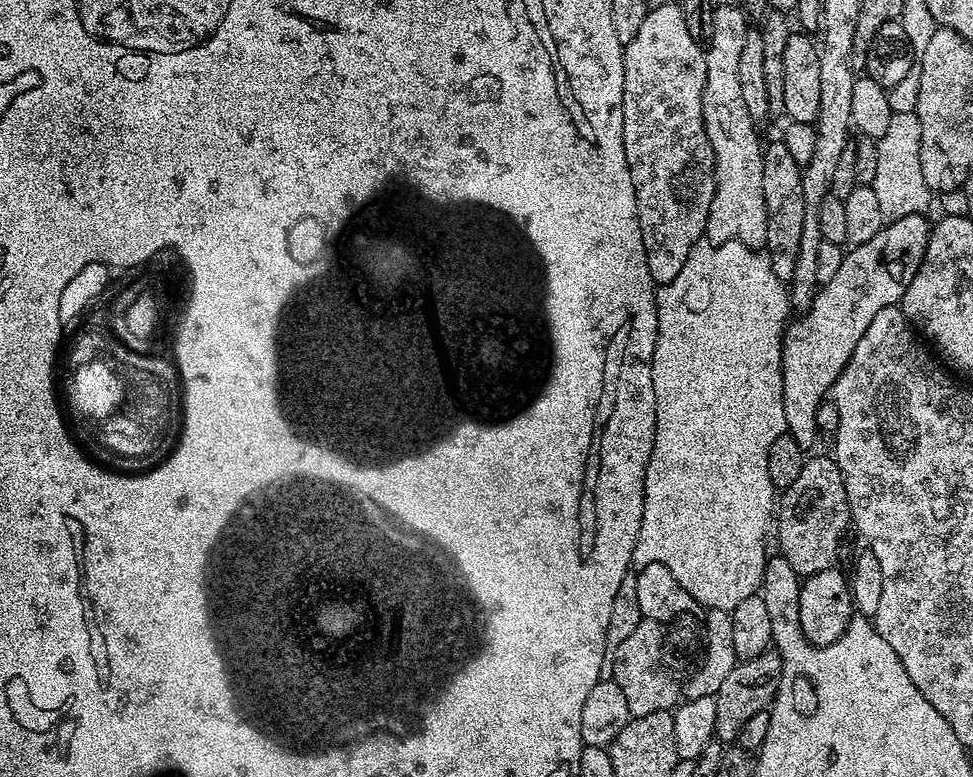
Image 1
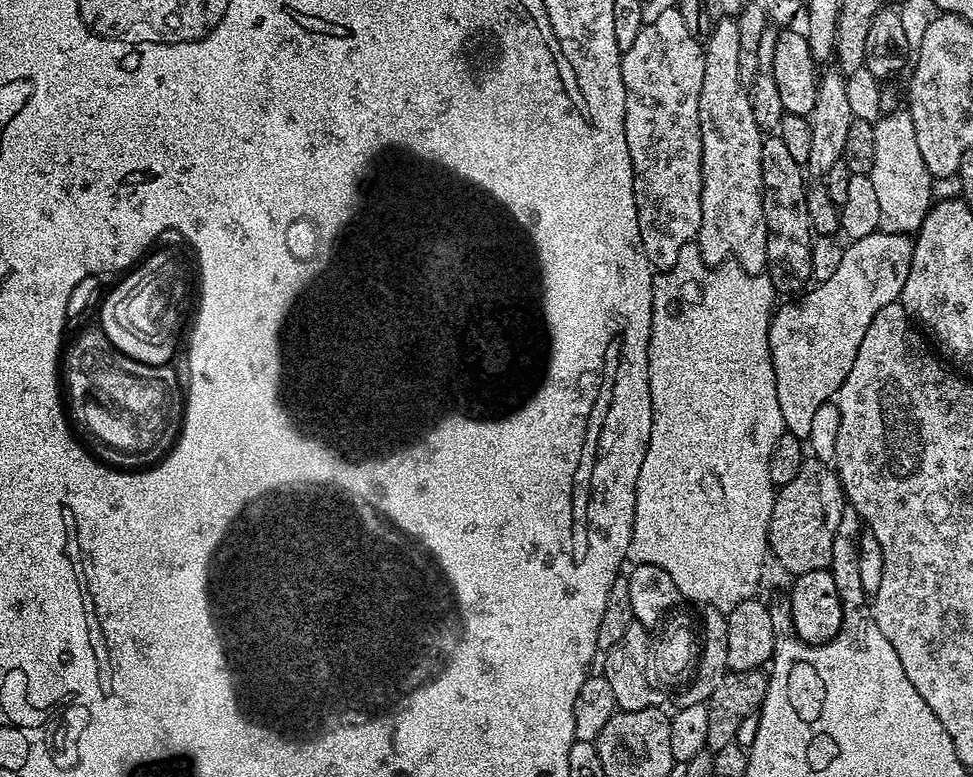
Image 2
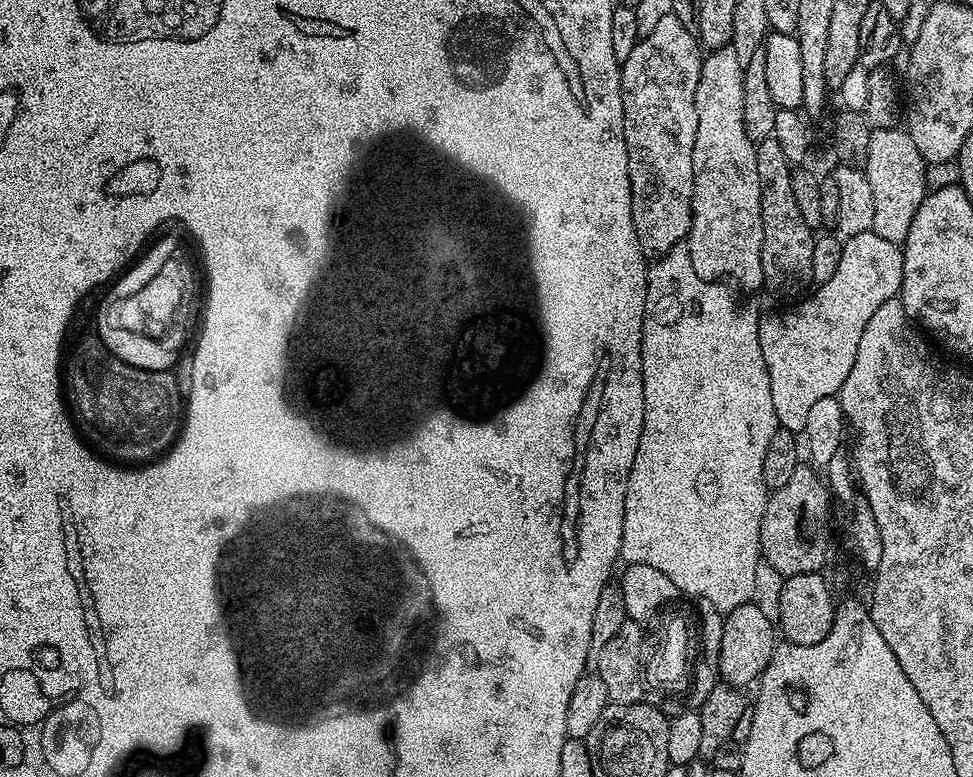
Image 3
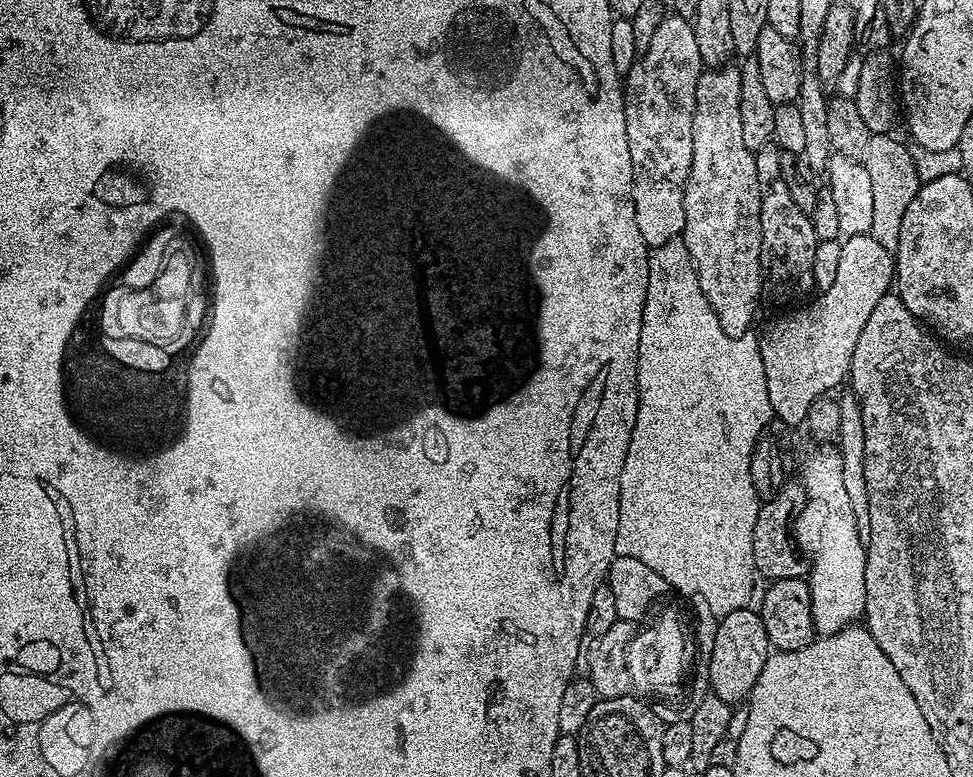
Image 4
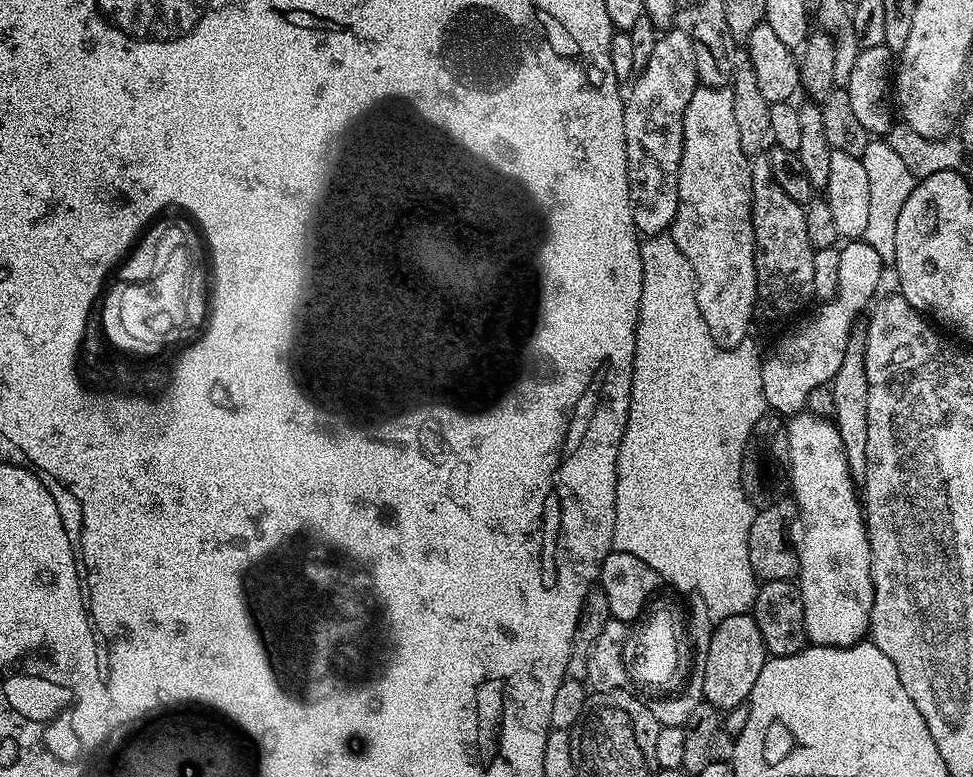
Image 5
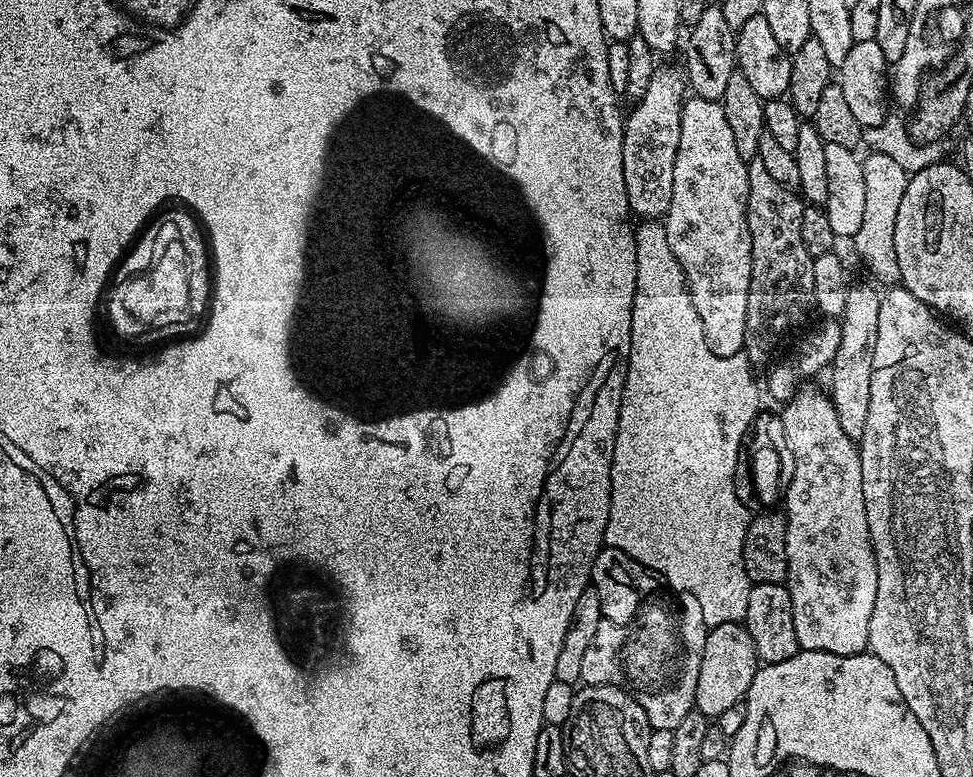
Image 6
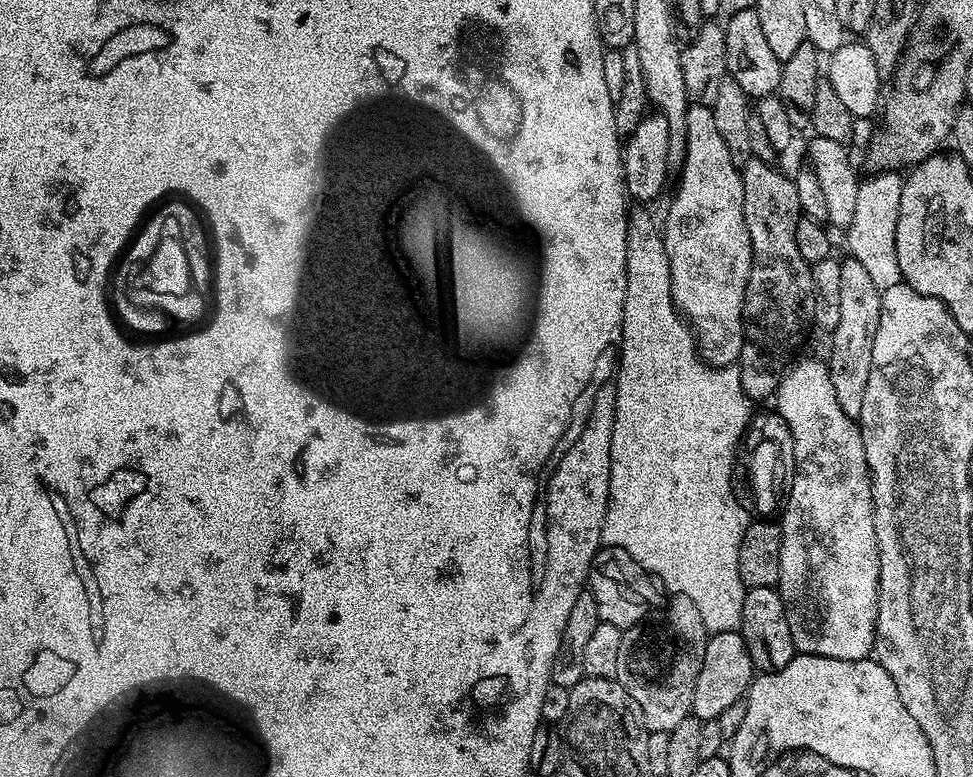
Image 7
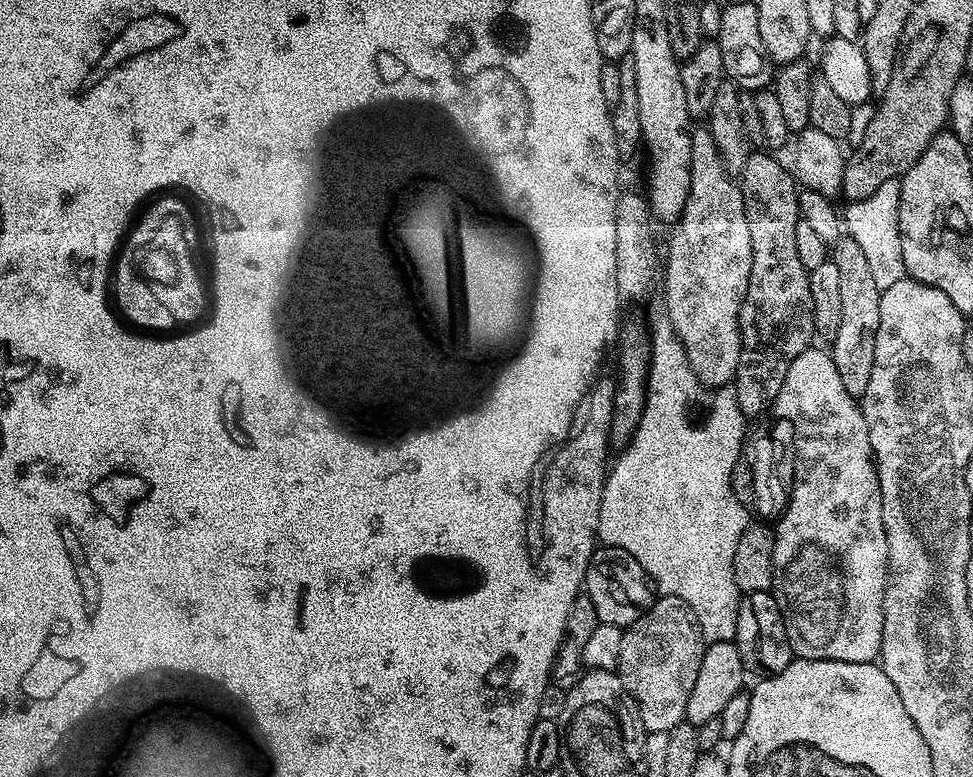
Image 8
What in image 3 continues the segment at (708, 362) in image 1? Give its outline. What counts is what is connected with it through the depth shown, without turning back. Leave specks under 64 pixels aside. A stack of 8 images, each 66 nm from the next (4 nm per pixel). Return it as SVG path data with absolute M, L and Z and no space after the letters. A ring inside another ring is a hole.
M687 243L675 244L664 256L651 261L646 286L644 325L640 339L640 373L644 379L644 429L628 479L620 547L620 560L625 565L641 564L654 566L654 570L662 570L662 574L666 574L666 578L674 582L677 593L685 597L704 598L721 614L730 613L755 597L752 595L756 592L756 571L762 568L760 555L762 514L766 510L766 502L770 495L770 489L762 478L762 462L766 460L766 450L770 450L770 442L778 435L774 398L770 398L770 374L766 374L766 362L762 358L762 346L758 342L761 317L754 309L743 308L731 290L733 291L727 283L703 280L696 273L690 262Z

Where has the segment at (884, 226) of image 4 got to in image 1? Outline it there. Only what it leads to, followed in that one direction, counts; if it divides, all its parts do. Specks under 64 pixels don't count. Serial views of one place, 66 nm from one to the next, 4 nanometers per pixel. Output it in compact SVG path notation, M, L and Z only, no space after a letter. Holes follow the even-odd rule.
M892 113L890 126L876 140L876 149L878 171L874 174L874 182L870 187L874 194L878 194L878 207L881 208L885 221L927 213L928 203L934 199L934 193L926 186L926 178L922 178L922 122L918 122L916 113Z

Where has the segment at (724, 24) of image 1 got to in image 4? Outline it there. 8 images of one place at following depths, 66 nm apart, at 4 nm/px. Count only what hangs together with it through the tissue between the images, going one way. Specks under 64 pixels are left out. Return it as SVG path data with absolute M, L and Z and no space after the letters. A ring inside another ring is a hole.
M736 66L709 68L698 78L694 102L694 154L684 191L686 222L682 239L696 267L696 277L702 286L708 305L714 310L722 330L728 336L747 337L748 327L756 316L756 303L762 300L760 286L760 251L762 250L762 222L760 221L760 183L756 153L742 142L742 114L740 95L742 82Z

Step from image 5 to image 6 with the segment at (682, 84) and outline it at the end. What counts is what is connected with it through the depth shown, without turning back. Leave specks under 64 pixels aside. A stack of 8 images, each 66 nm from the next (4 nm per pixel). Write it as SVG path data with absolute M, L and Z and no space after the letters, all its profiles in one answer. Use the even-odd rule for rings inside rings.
M664 66L657 67L656 72L650 78L650 86L646 86L646 94L642 94L642 98L635 101L631 105L632 113L627 113L624 121L624 137L622 138L622 174L626 178L626 198L628 199L629 209L633 213L636 212L640 218L660 218L665 215L670 206L670 198L674 190L674 158L678 154L678 134L680 133L680 106L686 99L686 77L679 67L664 68Z

